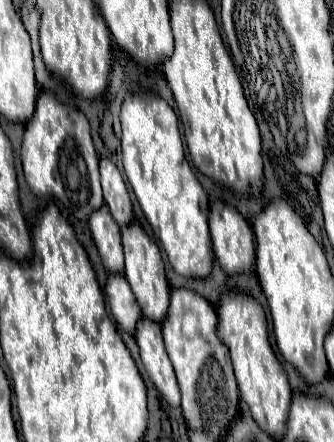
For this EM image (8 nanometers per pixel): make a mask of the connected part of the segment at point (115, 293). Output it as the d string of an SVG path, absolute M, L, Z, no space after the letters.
M109 274L105 292L117 324L133 334L135 324L141 318L141 310L139 310L139 302L135 302L135 294L131 292L131 286L127 286L127 278L123 278L123 274Z

